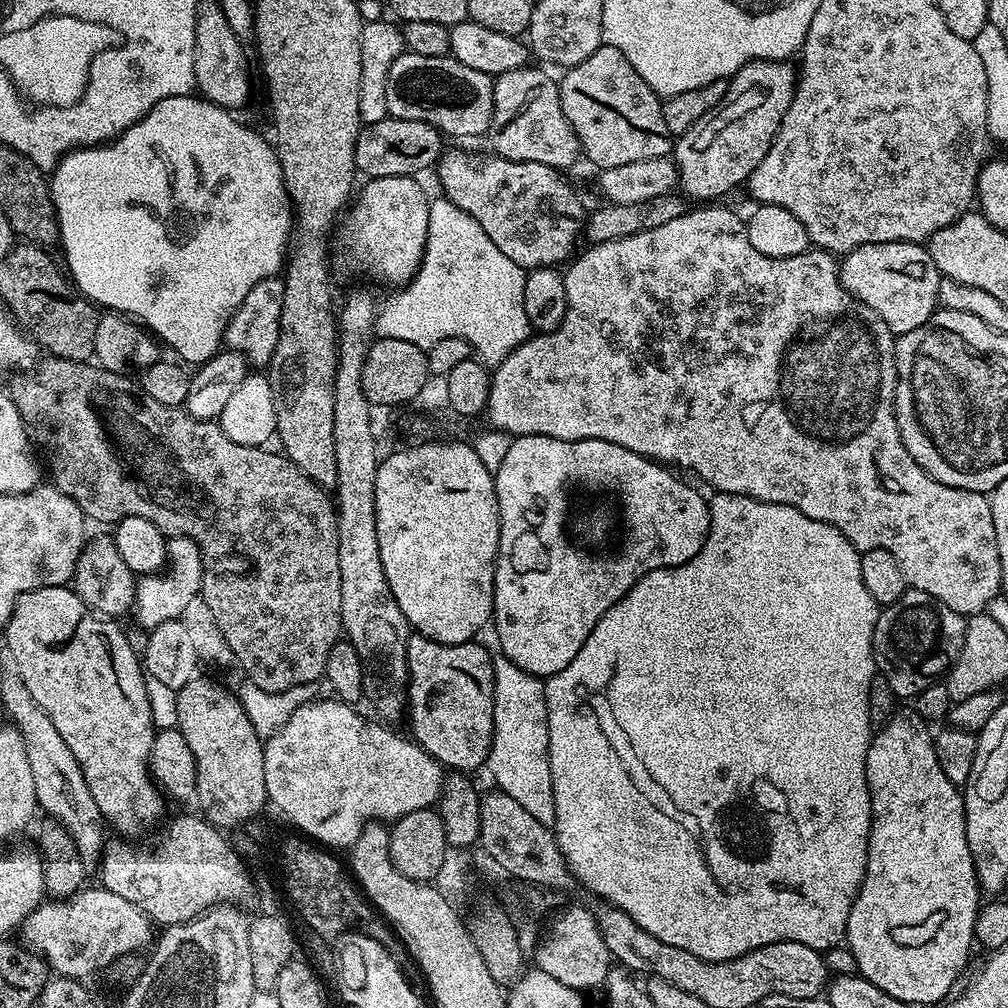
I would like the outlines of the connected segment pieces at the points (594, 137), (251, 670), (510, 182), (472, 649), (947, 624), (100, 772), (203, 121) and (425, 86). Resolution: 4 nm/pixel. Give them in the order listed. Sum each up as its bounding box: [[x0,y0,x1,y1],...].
[[558,43,674,170],[10,355,344,692],[439,150,586,270],[406,634,494,774],[872,588,965,698],[2,587,166,838],[50,94,294,366],[386,52,494,137]]

